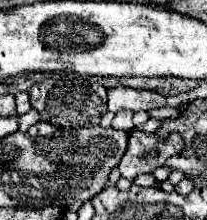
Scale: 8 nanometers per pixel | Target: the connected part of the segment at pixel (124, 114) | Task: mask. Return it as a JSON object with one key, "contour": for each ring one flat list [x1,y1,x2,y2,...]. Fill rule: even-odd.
{"contour":[[119,111,117,115,115,115,115,119,113,119,113,127,115,129,125,129,125,131,131,131,135,125,133,125,133,121,131,121,131,117,133,117,133,113,131,111]]}

